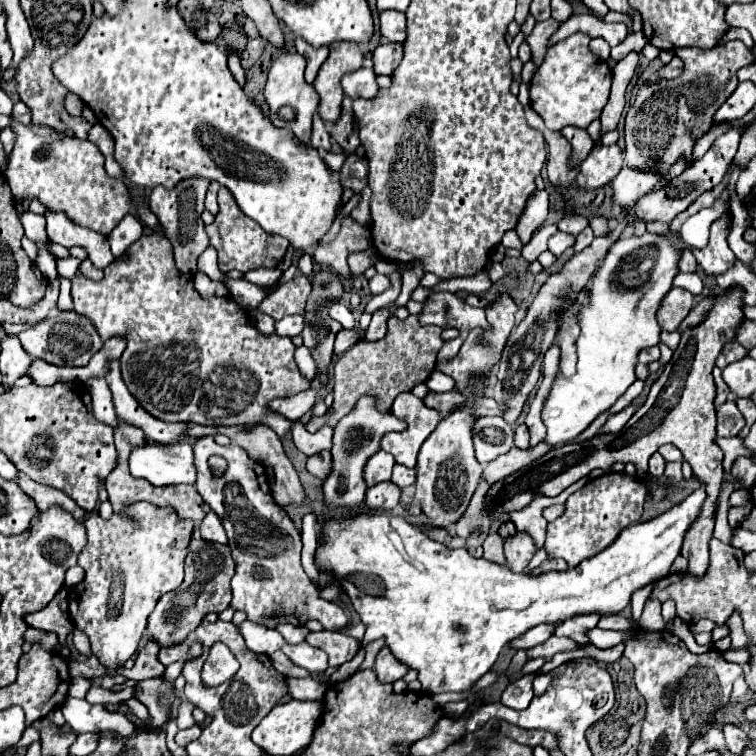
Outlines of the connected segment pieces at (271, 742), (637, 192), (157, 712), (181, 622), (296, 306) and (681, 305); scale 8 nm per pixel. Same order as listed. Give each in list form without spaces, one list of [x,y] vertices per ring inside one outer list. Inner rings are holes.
[[[288,701],[284,705],[276,705],[266,717],[264,721],[254,729],[252,733],[252,741],[256,745],[260,745],[268,755],[294,755],[298,749],[306,747],[312,741],[312,733],[314,733],[314,723],[318,721],[322,709],[322,705],[318,701]]]
[[[622,167],[622,171],[612,181],[612,201],[616,207],[630,209],[640,197],[650,193],[658,183],[656,171],[638,171],[632,167]]]
[[[164,679],[140,681],[136,685],[136,697],[150,709],[152,721],[148,721],[148,727],[164,729],[166,721],[170,719],[172,707],[176,705],[176,693],[172,689],[172,683],[166,683]]]
[[[202,539],[190,541],[190,551],[186,555],[186,577],[184,583],[160,597],[156,609],[148,617],[146,639],[162,645],[184,643],[188,633],[192,633],[208,613],[222,613],[230,605],[230,579],[234,575],[234,559],[230,557],[230,547],[220,543],[208,543]]]
[[[296,275],[292,281],[280,285],[274,289],[258,307],[258,311],[282,319],[284,315],[296,315],[296,313],[306,313],[306,301],[310,297],[310,281],[304,275]]]
[[[672,287],[670,293],[662,299],[662,309],[658,309],[658,323],[666,331],[678,329],[678,325],[684,321],[684,317],[694,307],[694,295],[686,289]]]

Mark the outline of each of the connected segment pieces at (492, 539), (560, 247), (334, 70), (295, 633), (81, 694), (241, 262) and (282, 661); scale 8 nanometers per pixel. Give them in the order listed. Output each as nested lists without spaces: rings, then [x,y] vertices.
[[[490,533],[484,541],[484,559],[492,561],[492,563],[498,563],[498,565],[504,565],[504,551],[502,551],[502,543],[504,539],[498,535],[498,533]]]
[[[558,231],[556,235],[552,235],[552,237],[548,239],[548,251],[552,251],[556,257],[560,257],[570,245],[574,245],[574,241],[576,241],[574,235],[568,235],[568,233]]]
[[[332,43],[328,61],[322,65],[314,87],[320,95],[320,117],[332,125],[342,115],[342,99],[344,91],[340,87],[340,79],[362,67],[364,55],[356,43]]]
[[[290,623],[278,625],[278,631],[280,631],[280,635],[284,637],[286,643],[300,643],[300,641],[304,641],[306,635],[310,633],[308,627],[294,627],[294,625],[290,625]]]
[[[84,677],[72,678],[70,679],[68,694],[74,698],[85,699],[90,686],[90,681]]]
[[[220,187],[218,191],[218,205],[220,205],[220,211],[214,217],[214,223],[206,225],[206,233],[210,237],[210,245],[218,251],[218,265],[222,273],[228,273],[232,269],[246,273],[258,267],[278,267],[282,257],[286,255],[288,241],[282,237],[268,235],[266,231],[260,229],[258,223],[250,221],[250,217],[246,217],[238,209],[238,203],[234,201],[232,193],[226,187]]]
[[[281,650],[273,653],[270,656],[270,660],[276,670],[282,673],[285,677],[305,678],[310,676],[306,669],[294,665]]]

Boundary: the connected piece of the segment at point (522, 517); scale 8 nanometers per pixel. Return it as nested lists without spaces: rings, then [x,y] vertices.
[[[584,477],[556,497],[542,497],[542,495],[538,495],[526,509],[510,513],[510,519],[516,523],[516,529],[528,531],[532,535],[536,547],[542,547],[544,545],[544,537],[546,537],[546,525],[548,525],[548,521],[542,515],[544,509],[550,507],[550,505],[564,504],[572,493],[581,489],[588,481],[589,477]]]

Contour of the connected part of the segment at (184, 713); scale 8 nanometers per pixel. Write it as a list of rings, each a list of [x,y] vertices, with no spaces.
[[[180,699],[178,701],[178,713],[176,713],[176,719],[178,719],[178,727],[180,729],[188,729],[192,725],[196,725],[194,717],[192,717],[192,711],[194,711],[194,703],[186,701],[186,699]]]

